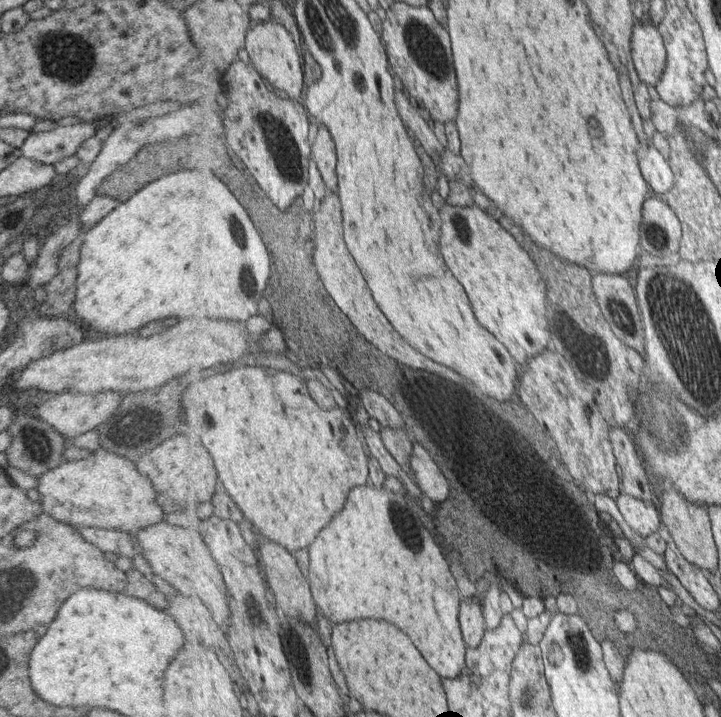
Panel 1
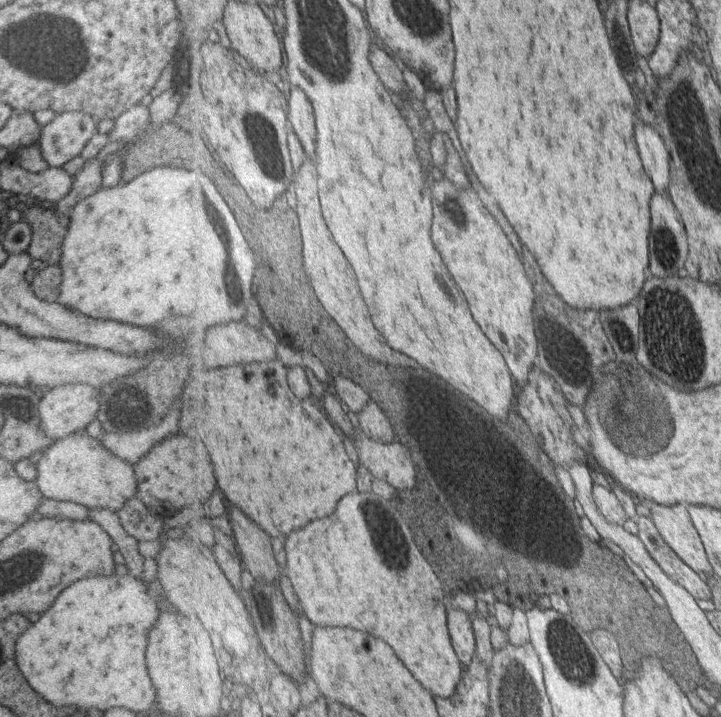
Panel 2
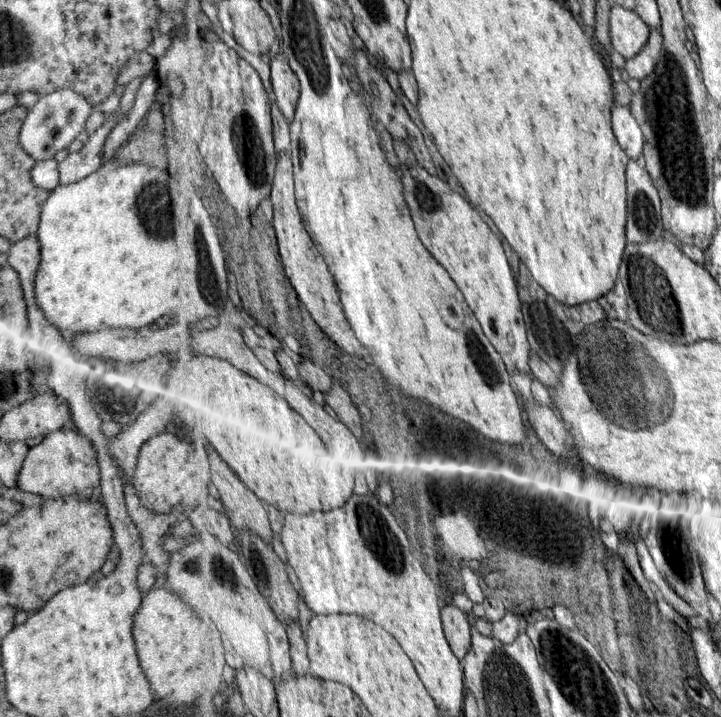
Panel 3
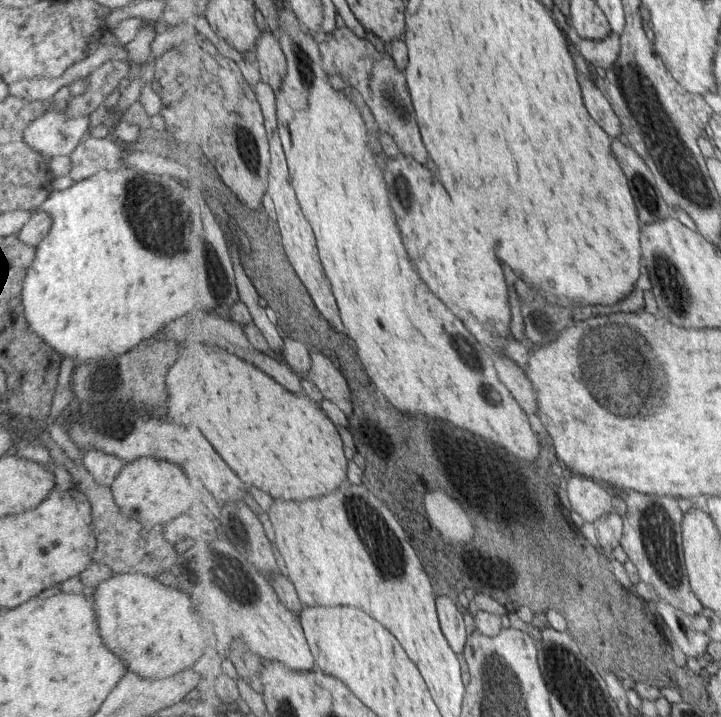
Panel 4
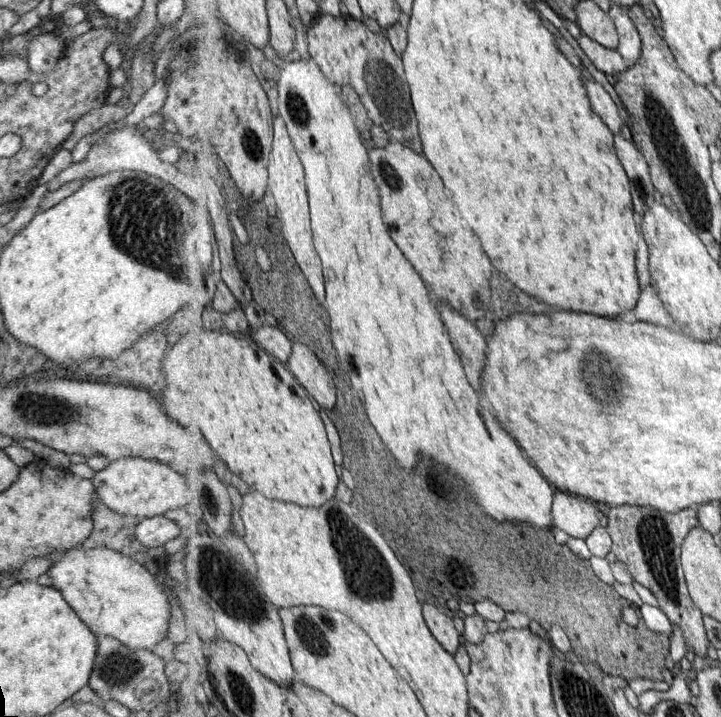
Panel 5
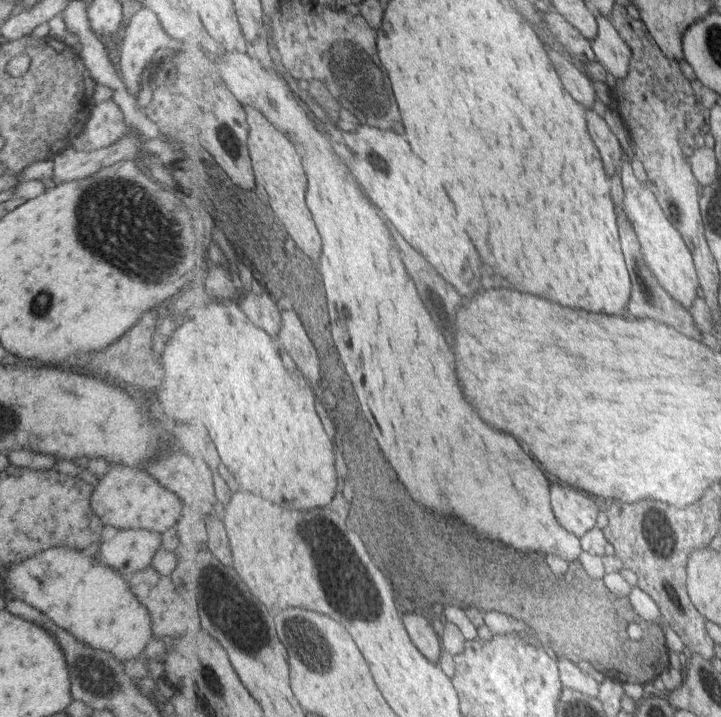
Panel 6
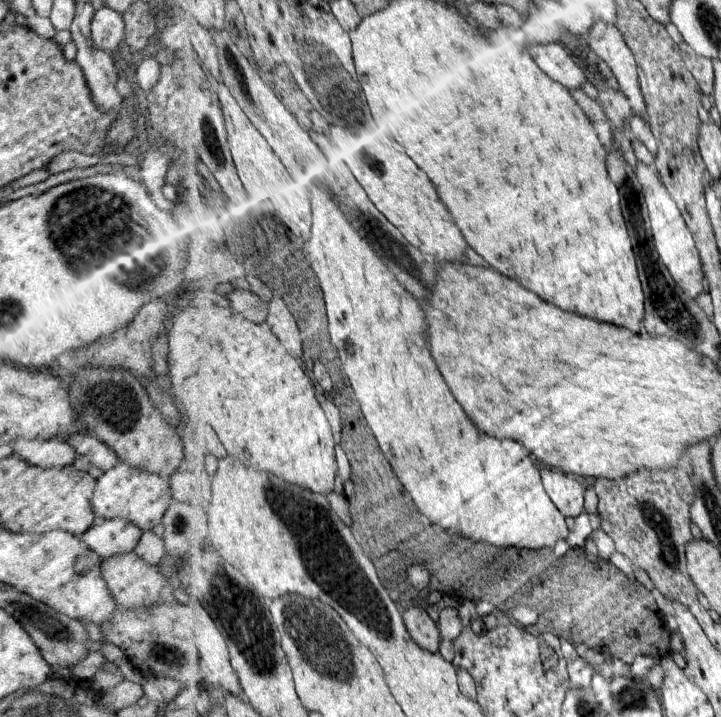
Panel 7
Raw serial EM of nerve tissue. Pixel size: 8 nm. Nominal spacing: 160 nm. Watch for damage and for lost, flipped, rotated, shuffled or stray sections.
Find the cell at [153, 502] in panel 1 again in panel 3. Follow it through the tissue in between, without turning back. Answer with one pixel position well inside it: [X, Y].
[67, 462]

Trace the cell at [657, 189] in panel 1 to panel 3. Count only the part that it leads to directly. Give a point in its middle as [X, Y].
[632, 137]

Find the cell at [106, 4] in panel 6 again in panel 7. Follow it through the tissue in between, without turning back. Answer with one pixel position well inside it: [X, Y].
[107, 30]

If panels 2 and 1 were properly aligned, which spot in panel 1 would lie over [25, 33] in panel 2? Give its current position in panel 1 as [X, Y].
[13, 40]

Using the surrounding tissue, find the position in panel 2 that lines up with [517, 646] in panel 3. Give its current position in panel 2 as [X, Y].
[516, 644]

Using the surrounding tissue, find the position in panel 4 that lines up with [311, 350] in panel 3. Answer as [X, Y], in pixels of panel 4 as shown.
[321, 347]

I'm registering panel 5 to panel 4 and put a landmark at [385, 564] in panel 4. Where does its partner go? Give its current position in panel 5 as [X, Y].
[374, 573]

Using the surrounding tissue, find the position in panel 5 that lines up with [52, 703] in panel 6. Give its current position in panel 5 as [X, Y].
[59, 677]

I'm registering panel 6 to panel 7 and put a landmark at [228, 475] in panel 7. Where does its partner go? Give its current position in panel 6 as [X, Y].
[227, 495]

